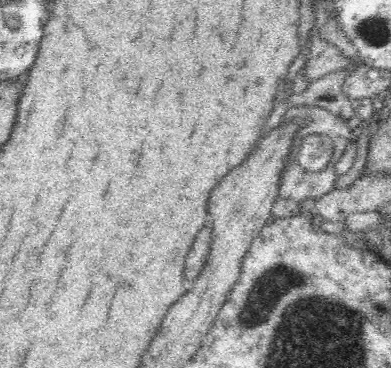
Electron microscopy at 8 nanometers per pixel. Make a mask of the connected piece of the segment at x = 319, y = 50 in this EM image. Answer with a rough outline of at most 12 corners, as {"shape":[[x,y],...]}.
{"shape":[[311,31],[305,77],[356,69],[353,59]]}

